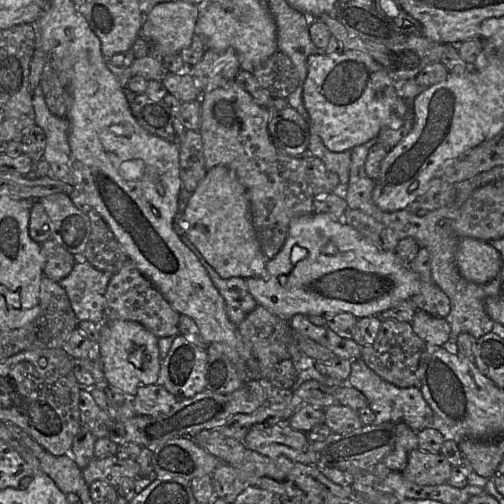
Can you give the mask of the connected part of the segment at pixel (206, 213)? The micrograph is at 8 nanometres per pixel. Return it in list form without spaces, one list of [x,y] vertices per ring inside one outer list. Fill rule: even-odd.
[[[219,165],[207,170],[191,193],[182,218],[187,223],[186,236],[221,278],[267,277],[268,260],[254,230],[247,191],[230,168]]]

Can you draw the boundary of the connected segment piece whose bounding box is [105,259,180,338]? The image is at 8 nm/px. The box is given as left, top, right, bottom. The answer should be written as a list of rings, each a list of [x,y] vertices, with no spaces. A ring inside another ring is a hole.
[[[128,259],[120,271],[113,274],[105,293],[105,321],[129,320],[142,324],[157,338],[175,337],[179,332],[180,314],[175,311],[152,282]]]

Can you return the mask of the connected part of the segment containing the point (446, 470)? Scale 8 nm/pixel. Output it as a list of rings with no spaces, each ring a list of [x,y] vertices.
[[[420,448],[410,452],[402,475],[419,485],[446,484],[451,475],[452,464],[440,453]]]

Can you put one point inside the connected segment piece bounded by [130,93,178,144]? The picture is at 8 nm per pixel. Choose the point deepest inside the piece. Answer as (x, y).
(154, 116)

